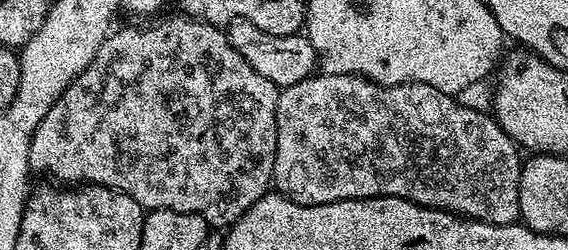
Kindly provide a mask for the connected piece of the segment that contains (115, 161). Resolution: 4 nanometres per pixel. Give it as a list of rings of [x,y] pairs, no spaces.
[[[180,16],[169,18],[158,26],[149,26],[146,30],[114,29],[105,43],[99,48],[95,60],[87,64],[87,68],[65,89],[63,96],[43,116],[39,128],[35,128],[35,136],[31,140],[29,153],[30,171],[50,174],[61,184],[96,184],[108,186],[118,194],[126,194],[128,198],[144,200],[154,210],[170,210],[180,214],[197,214],[213,228],[228,228],[240,220],[243,212],[255,204],[264,194],[270,193],[273,181],[273,165],[275,164],[275,148],[277,147],[277,96],[279,87],[267,80],[267,76],[259,76],[239,52],[229,42],[229,35],[224,29],[209,25],[204,20]]]

